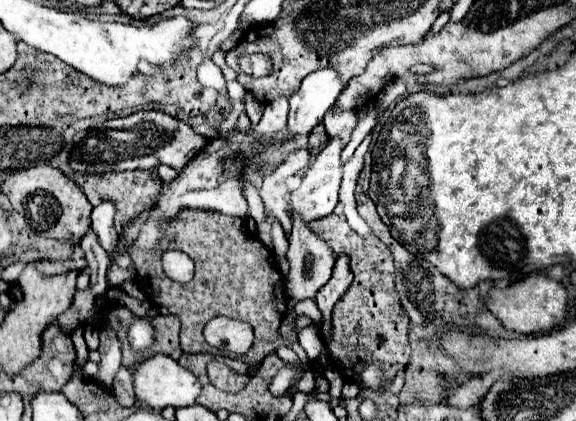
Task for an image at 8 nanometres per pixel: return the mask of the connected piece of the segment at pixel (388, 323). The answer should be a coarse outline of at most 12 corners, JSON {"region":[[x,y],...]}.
{"region":[[345,216],[311,230],[355,276],[333,308],[335,364],[407,366],[409,316],[391,250]]}

